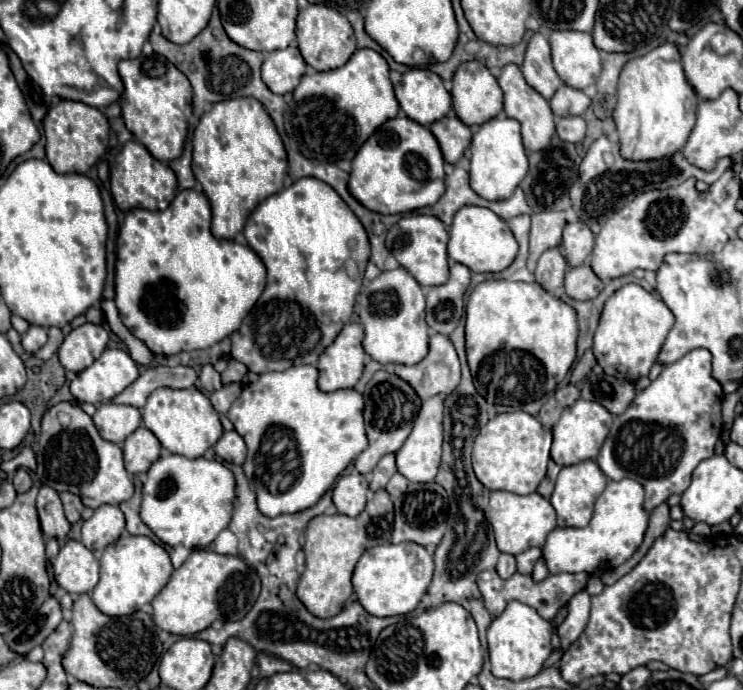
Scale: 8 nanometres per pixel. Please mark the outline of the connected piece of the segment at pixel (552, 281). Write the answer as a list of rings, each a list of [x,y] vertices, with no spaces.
[[[551,248],[541,254],[537,268],[535,268],[535,282],[539,282],[545,290],[555,290],[563,284],[567,270],[567,260],[561,248]]]

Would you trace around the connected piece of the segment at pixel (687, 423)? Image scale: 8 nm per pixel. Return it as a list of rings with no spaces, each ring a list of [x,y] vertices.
[[[705,348],[691,350],[677,362],[667,364],[663,372],[651,382],[651,386],[641,390],[623,414],[615,416],[609,436],[605,438],[595,462],[599,464],[603,474],[609,476],[611,480],[631,478],[641,482],[641,486],[645,488],[645,510],[651,512],[653,508],[663,504],[671,494],[683,494],[685,486],[689,486],[691,482],[691,472],[695,470],[695,466],[701,460],[715,454],[713,448],[723,428],[721,398],[723,398],[721,384],[711,374],[709,350]]]

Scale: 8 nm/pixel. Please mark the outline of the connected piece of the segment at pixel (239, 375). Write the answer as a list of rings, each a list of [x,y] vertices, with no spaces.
[[[231,358],[229,364],[227,364],[227,368],[221,372],[221,382],[223,382],[223,384],[229,384],[229,382],[241,382],[245,374],[247,374],[247,366],[245,366],[243,362]]]

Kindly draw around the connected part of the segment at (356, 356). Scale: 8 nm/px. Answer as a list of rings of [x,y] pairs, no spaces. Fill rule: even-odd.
[[[349,322],[343,326],[337,340],[319,358],[319,388],[335,392],[353,388],[361,378],[365,366],[363,352],[363,326]]]

